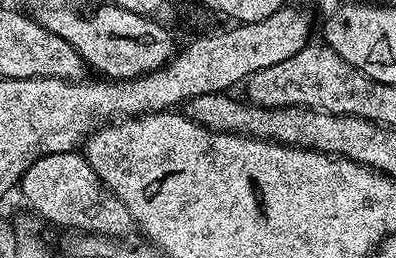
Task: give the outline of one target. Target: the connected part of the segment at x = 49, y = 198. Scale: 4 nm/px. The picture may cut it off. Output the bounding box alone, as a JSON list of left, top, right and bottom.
[19,150,135,237]

